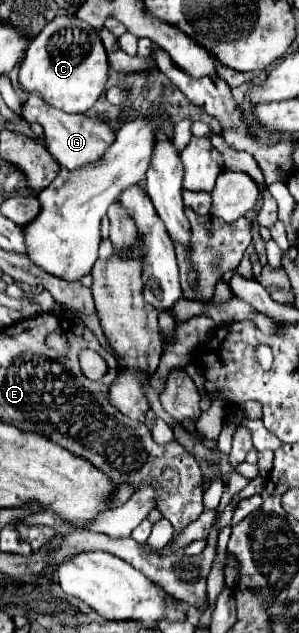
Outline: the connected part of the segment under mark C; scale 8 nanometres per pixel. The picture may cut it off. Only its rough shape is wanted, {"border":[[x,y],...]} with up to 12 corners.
{"border":[[55,16],[19,68],[25,92],[63,112],[103,94],[99,32]]}

